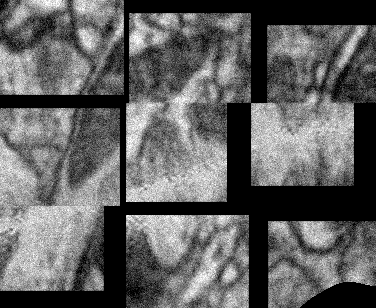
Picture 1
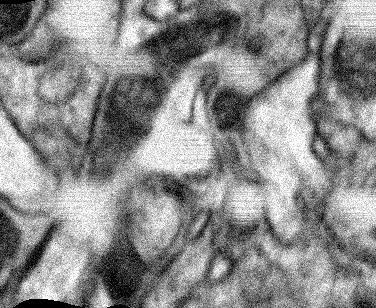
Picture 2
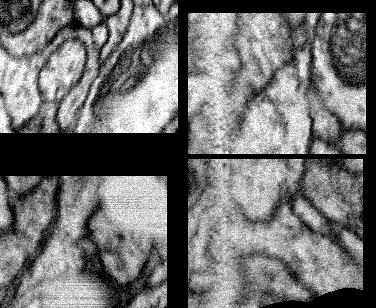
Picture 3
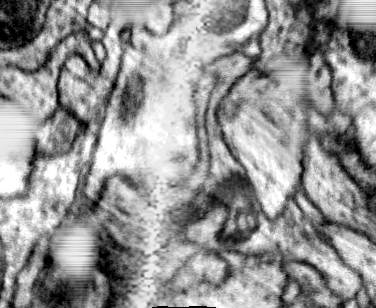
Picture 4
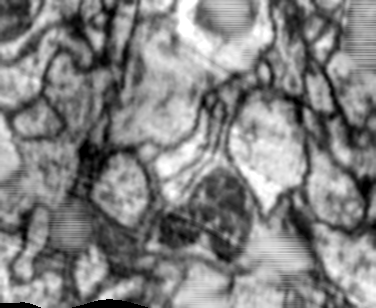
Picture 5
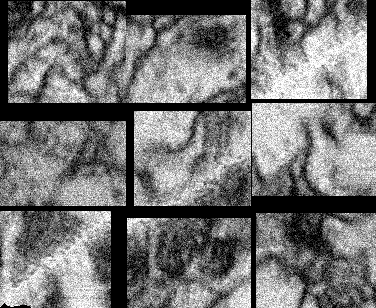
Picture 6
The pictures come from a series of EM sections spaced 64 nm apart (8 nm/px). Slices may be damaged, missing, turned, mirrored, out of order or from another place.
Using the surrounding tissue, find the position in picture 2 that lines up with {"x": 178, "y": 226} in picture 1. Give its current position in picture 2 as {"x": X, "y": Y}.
{"x": 169, "y": 232}

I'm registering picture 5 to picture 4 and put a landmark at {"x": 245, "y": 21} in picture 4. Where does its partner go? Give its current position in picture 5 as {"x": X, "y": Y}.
{"x": 252, "y": 29}

